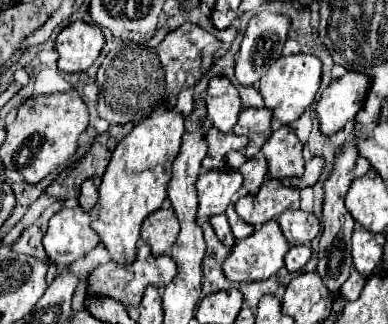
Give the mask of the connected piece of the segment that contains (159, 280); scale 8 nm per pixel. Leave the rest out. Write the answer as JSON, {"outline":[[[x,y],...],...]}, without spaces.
{"outline":[[[142,244],[138,248],[138,254],[136,254],[136,260],[134,264],[128,264],[128,266],[122,266],[122,264],[114,264],[114,262],[108,262],[104,266],[98,266],[90,272],[88,276],[88,290],[94,294],[94,296],[108,296],[108,298],[114,298],[114,300],[120,300],[124,306],[132,306],[132,308],[138,308],[140,300],[142,300],[142,294],[146,290],[148,284],[160,288],[160,286],[166,286],[172,282],[172,278],[176,276],[176,262],[168,256],[168,254],[162,254],[162,256],[154,256],[150,246],[148,244]]]}

